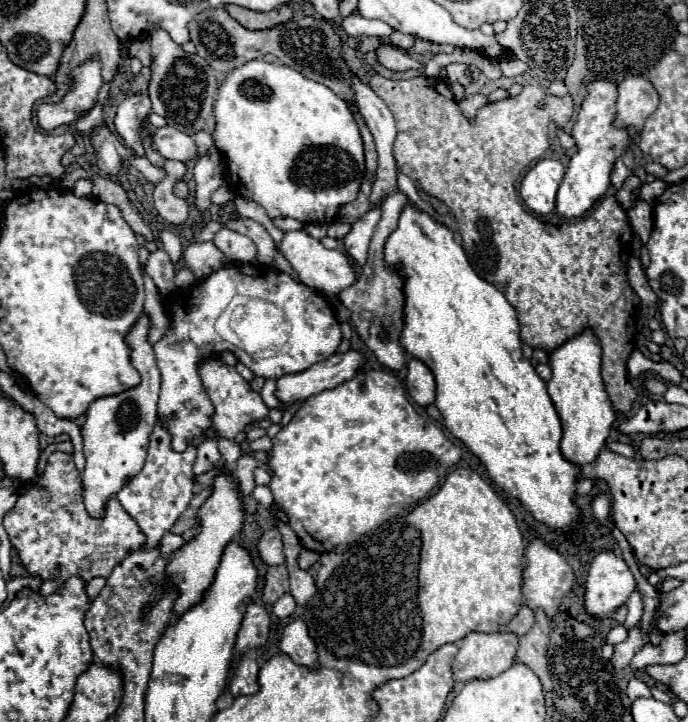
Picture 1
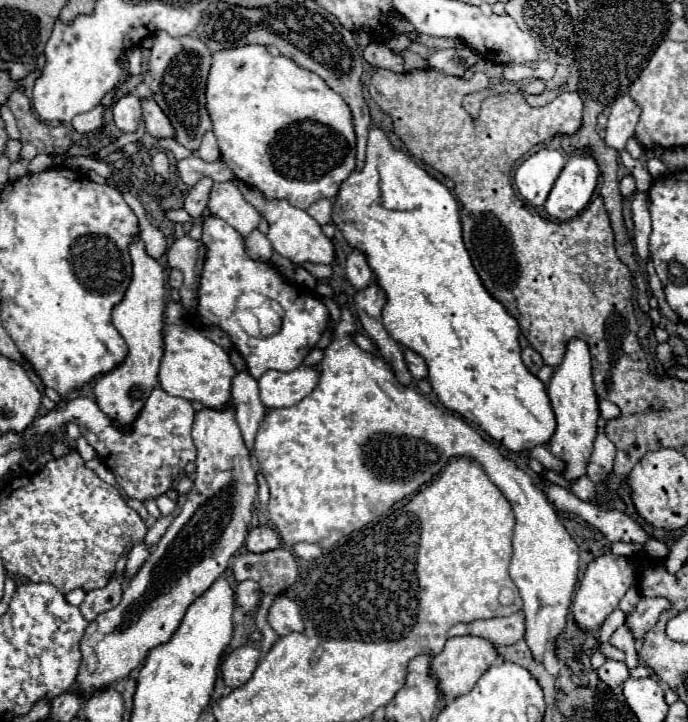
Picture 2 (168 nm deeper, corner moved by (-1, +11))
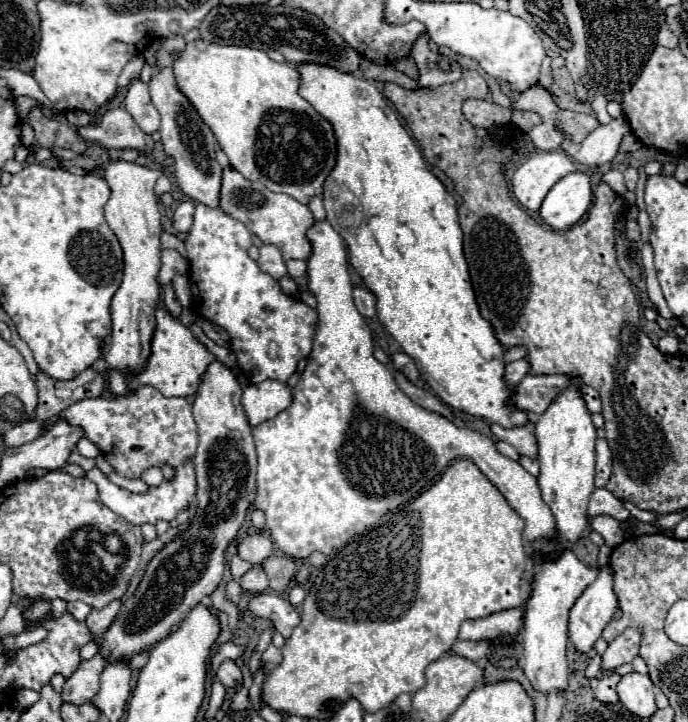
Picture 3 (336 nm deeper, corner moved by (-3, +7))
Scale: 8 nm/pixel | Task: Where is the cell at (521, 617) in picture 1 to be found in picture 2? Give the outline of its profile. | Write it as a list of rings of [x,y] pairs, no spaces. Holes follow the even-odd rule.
[[[515,613],[509,617],[493,617],[493,619],[483,619],[483,621],[473,621],[469,625],[471,635],[483,637],[491,641],[495,647],[499,645],[513,645],[525,635],[525,621],[523,613]]]

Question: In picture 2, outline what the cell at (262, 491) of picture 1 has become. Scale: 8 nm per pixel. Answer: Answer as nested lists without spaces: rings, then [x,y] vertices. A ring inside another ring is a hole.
[[[247,371],[237,373],[231,381],[231,395],[235,399],[237,423],[241,427],[241,435],[249,451],[253,451],[253,441],[255,441],[259,421],[263,421],[265,417],[265,407],[259,401],[257,381]]]

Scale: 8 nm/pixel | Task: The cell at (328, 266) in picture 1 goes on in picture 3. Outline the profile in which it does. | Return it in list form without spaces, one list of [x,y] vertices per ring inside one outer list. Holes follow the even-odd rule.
[[[225,167],[223,169],[223,187],[221,187],[221,209],[243,221],[263,243],[277,245],[283,253],[283,259],[309,259],[313,245],[307,237],[307,231],[313,227],[315,219],[307,205],[301,205],[285,193],[273,193],[261,183],[247,181],[239,171]]]

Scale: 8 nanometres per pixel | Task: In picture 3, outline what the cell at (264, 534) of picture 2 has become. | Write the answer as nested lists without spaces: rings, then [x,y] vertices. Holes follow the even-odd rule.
[[[255,533],[255,535],[247,535],[239,541],[237,545],[239,549],[239,557],[251,563],[261,563],[263,559],[271,557],[273,553],[273,541],[265,535],[265,533]]]

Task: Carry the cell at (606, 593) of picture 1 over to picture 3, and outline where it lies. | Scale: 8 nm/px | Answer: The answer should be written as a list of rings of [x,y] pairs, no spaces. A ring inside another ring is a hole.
[[[603,567],[569,613],[569,639],[577,651],[585,653],[593,649],[617,609],[619,601],[613,591],[613,571]]]

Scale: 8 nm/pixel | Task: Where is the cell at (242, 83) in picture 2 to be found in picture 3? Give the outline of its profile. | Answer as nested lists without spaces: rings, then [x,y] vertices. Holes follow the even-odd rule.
[[[197,39],[187,43],[181,59],[175,63],[175,73],[179,89],[211,127],[231,167],[245,179],[259,181],[269,191],[287,193],[303,205],[307,205],[311,197],[323,195],[323,183],[337,163],[337,137],[333,125],[299,95],[299,71],[295,65],[277,63],[259,49],[213,45]]]

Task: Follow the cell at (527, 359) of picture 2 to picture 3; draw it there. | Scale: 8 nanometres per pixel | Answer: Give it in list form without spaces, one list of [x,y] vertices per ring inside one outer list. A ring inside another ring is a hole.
[[[519,359],[519,361],[513,361],[507,365],[507,371],[505,371],[505,379],[509,381],[509,385],[517,385],[525,375],[529,375],[529,361],[527,359]]]

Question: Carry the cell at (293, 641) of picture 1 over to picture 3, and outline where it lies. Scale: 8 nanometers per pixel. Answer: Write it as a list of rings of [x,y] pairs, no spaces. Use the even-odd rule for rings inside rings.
[[[275,593],[251,595],[249,611],[255,613],[257,617],[269,621],[275,627],[275,631],[279,631],[285,639],[301,623],[299,611],[287,599],[275,595]]]

